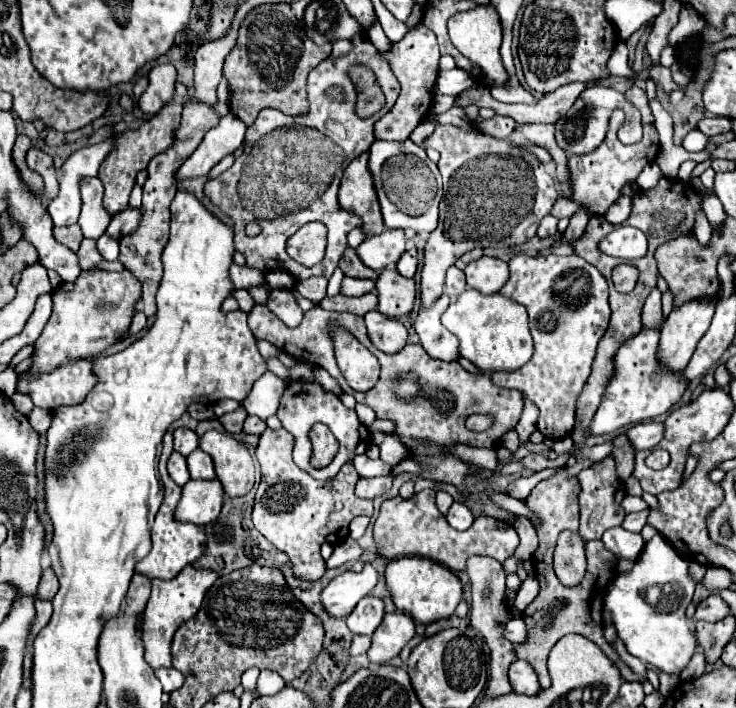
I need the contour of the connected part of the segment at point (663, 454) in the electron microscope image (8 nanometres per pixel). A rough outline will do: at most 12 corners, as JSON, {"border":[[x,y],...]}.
{"border":[[653,450],[647,456],[647,466],[661,470],[669,464],[667,450]]}

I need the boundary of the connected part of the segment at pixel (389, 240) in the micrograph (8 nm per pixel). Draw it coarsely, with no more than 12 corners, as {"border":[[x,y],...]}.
{"border":[[403,230],[369,236],[357,254],[375,272],[405,252]]}

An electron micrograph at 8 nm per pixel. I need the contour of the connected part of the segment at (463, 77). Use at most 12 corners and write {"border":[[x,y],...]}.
{"border":[[461,68],[441,70],[437,94],[455,96],[469,90],[475,78]]}

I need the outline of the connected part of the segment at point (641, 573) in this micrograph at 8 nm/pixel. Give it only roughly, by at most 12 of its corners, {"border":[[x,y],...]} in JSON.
{"border":[[655,534],[607,584],[631,656],[679,674],[697,640],[695,582]]}

